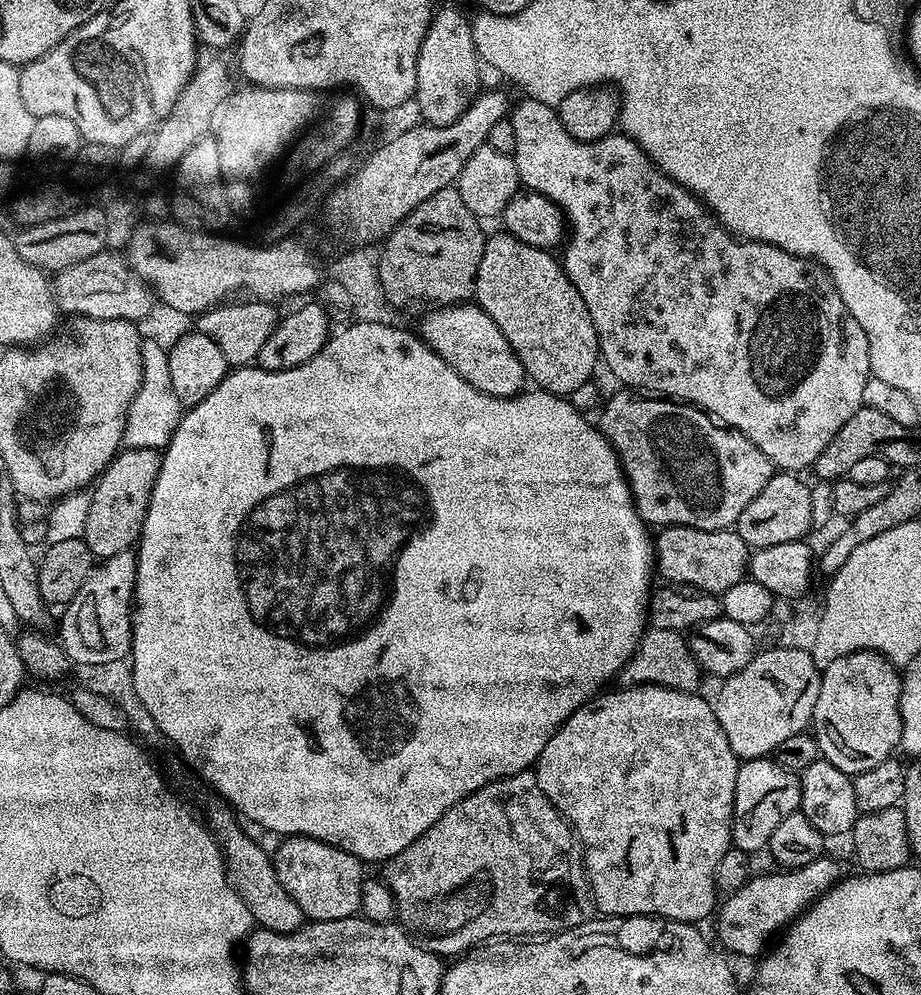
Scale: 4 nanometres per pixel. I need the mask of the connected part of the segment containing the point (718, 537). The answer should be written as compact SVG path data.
M673 524L671 526L664 526L659 529L660 533L655 533L654 536L654 568L657 573L660 572L665 576L667 583L672 586L685 586L684 584L689 584L689 589L699 590L701 592L710 592L713 594L723 594L726 590L730 590L730 586L734 586L734 582L745 579L748 576L748 561L750 559L750 549L747 542L734 530L729 530L723 528L722 530L694 530L690 526L685 524Z

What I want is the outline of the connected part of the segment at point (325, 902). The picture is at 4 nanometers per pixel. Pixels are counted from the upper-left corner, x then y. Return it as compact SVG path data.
M290 836L279 841L272 856L278 882L298 902L309 921L337 920L357 915L362 908L362 886L365 865L354 854L330 846L309 836Z

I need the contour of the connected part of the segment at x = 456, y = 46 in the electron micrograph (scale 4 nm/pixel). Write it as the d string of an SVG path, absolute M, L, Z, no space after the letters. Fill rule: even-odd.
M437 7L418 50L414 104L420 107L419 119L434 126L454 123L481 91L480 68L482 64L476 55L469 17L464 17L456 8Z

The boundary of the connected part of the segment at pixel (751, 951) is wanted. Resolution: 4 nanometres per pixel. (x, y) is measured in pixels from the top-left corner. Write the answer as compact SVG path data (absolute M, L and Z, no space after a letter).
M828 854L820 856L814 862L810 862L801 868L775 870L776 872L768 872L765 876L759 876L759 874L753 875L737 892L731 893L731 895L725 899L728 901L726 901L725 904L723 901L723 903L719 905L718 911L714 916L716 928L720 931L720 940L725 944L723 947L727 949L729 953L737 952L740 956L757 955L756 957L759 957L761 953L773 943L774 937L777 934L783 933L788 925L791 924L820 893L829 892L833 884L841 880L842 871L840 872L840 864L836 860L831 860L830 856L831 855Z

